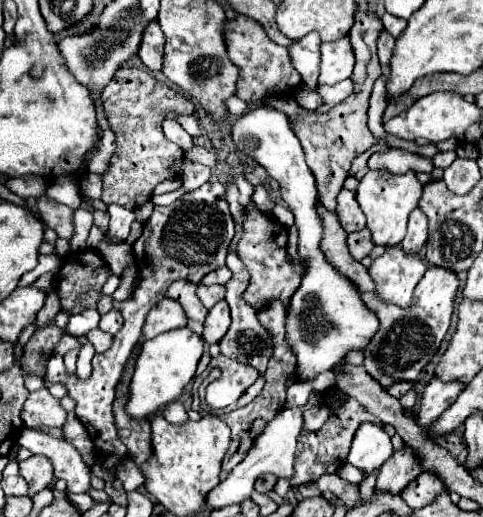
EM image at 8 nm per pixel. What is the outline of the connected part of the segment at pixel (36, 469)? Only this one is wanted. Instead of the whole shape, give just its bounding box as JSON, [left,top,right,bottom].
[20,455,54,497]

